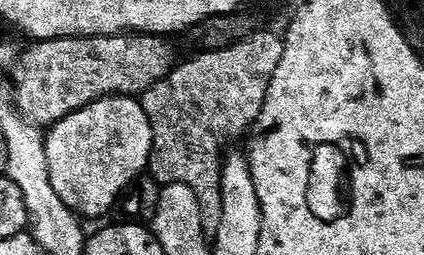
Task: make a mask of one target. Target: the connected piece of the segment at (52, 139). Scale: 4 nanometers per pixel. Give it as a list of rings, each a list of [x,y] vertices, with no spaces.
[[[105,96],[48,129],[45,153],[51,186],[72,212],[109,216],[122,192],[148,169],[152,145],[151,122],[140,103],[128,96]]]

